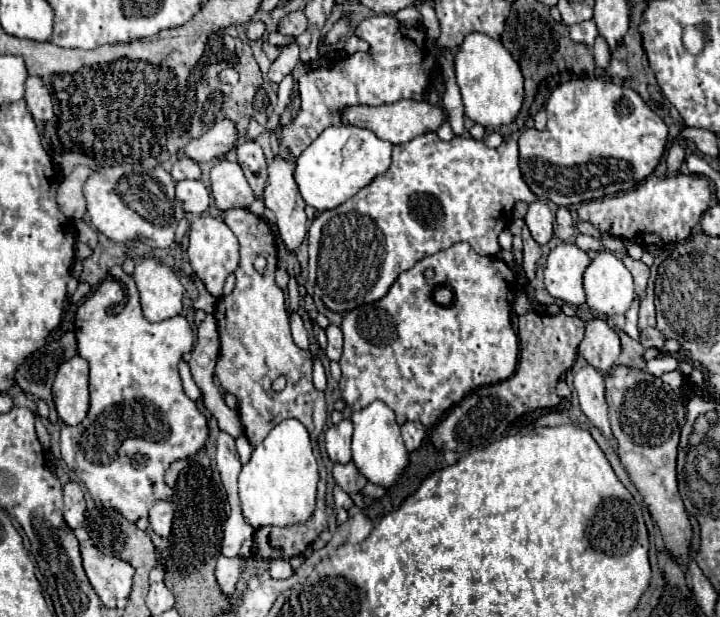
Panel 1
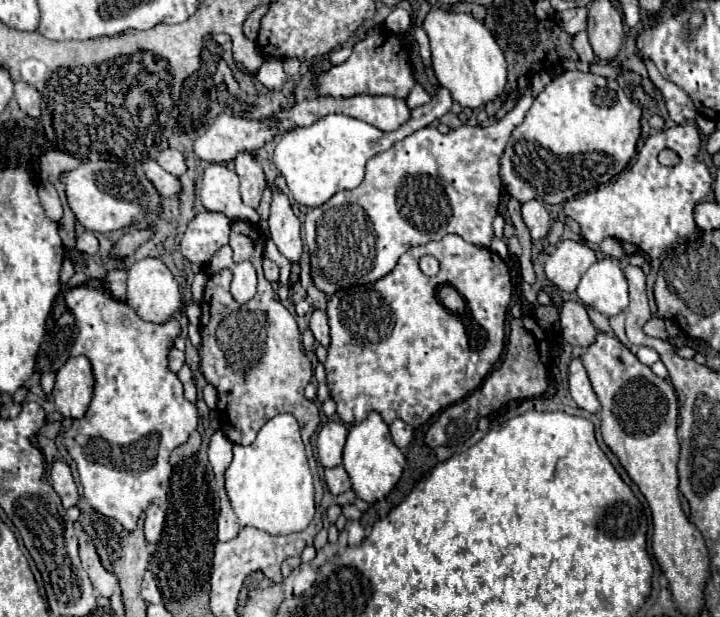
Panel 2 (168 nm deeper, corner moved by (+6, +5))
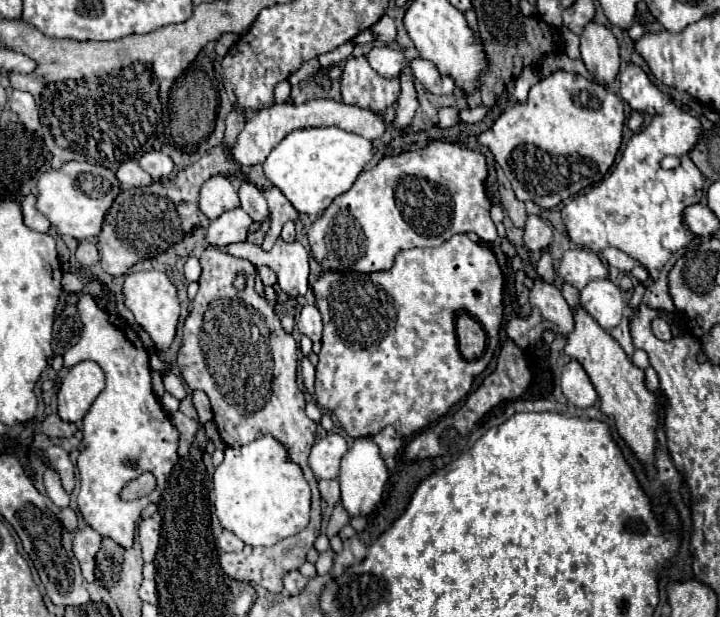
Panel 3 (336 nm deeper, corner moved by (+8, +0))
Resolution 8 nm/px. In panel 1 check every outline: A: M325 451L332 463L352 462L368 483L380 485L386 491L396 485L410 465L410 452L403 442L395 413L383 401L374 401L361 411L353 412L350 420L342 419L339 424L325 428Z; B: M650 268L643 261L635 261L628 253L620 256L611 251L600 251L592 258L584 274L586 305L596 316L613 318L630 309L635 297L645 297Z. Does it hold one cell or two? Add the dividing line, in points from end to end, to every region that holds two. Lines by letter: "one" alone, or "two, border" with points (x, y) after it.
A: two, border (350, 420), (353, 428), (350, 442), (352, 461)
B: two, border (620, 256), (632, 277), (633, 290), (636, 295)

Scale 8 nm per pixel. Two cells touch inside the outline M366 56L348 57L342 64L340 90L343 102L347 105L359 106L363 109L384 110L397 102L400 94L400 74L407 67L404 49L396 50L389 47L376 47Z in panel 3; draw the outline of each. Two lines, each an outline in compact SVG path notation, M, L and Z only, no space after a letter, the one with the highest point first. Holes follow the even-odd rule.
M376 47L366 55L369 65L381 77L386 79L400 78L402 69L407 67L404 49L396 50L389 47Z
M366 56L348 57L342 64L342 77L340 78L340 90L343 102L347 105L359 106L363 109L384 110L397 102L400 94L400 78L386 79L381 77L371 65Z

